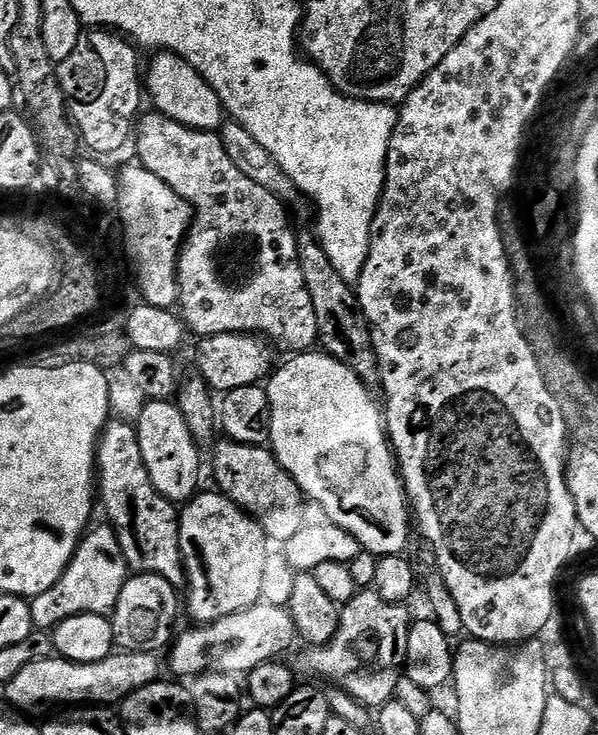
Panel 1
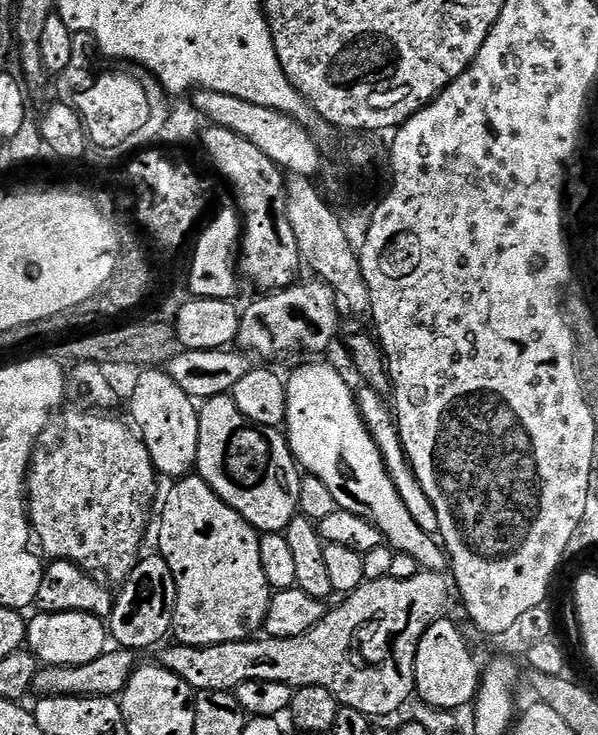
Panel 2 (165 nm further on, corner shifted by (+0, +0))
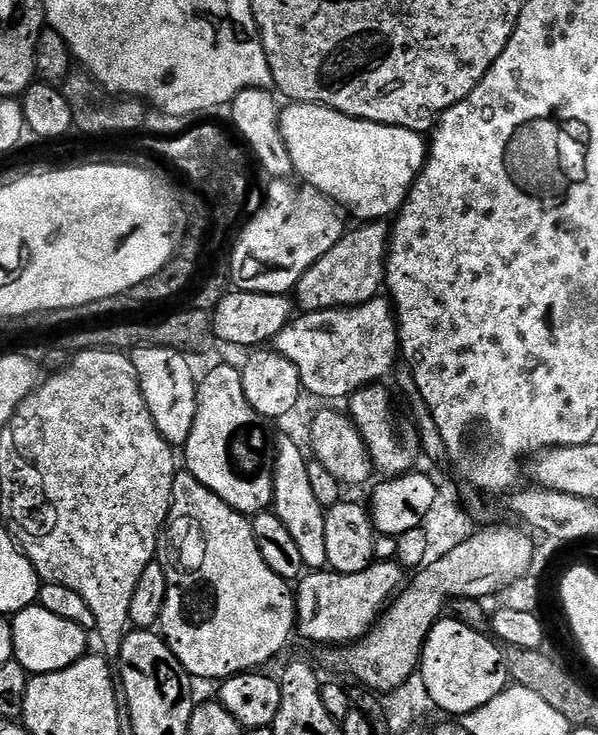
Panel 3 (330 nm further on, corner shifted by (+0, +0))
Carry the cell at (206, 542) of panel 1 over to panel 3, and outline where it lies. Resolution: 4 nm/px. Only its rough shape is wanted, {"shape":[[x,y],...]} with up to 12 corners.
{"shape":[[177,471],[158,625],[189,677],[263,669],[294,588],[249,517]]}

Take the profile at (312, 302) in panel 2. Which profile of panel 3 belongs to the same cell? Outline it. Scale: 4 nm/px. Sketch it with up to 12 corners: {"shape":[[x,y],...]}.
{"shape":[[390,228],[345,231],[294,289],[301,313],[357,308],[386,284]]}

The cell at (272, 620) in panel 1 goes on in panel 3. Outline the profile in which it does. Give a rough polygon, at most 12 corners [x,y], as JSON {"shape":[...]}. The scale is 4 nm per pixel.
{"shape":[[391,560],[312,570],[296,628],[316,644],[361,640],[401,591]]}

